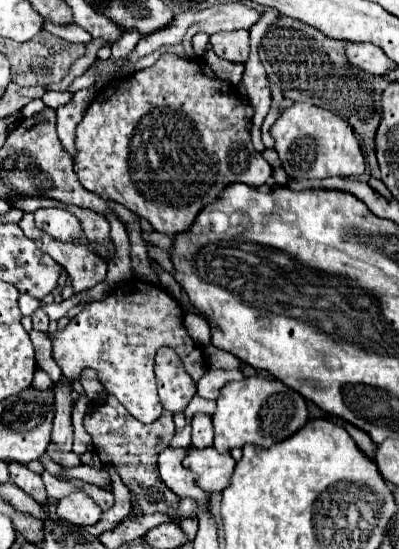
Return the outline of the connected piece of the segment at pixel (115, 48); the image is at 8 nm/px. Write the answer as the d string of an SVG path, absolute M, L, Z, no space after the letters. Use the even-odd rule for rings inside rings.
M137 30L123 32L122 36L111 44L111 56L108 59L116 65L122 64L130 52L135 48L141 36Z

